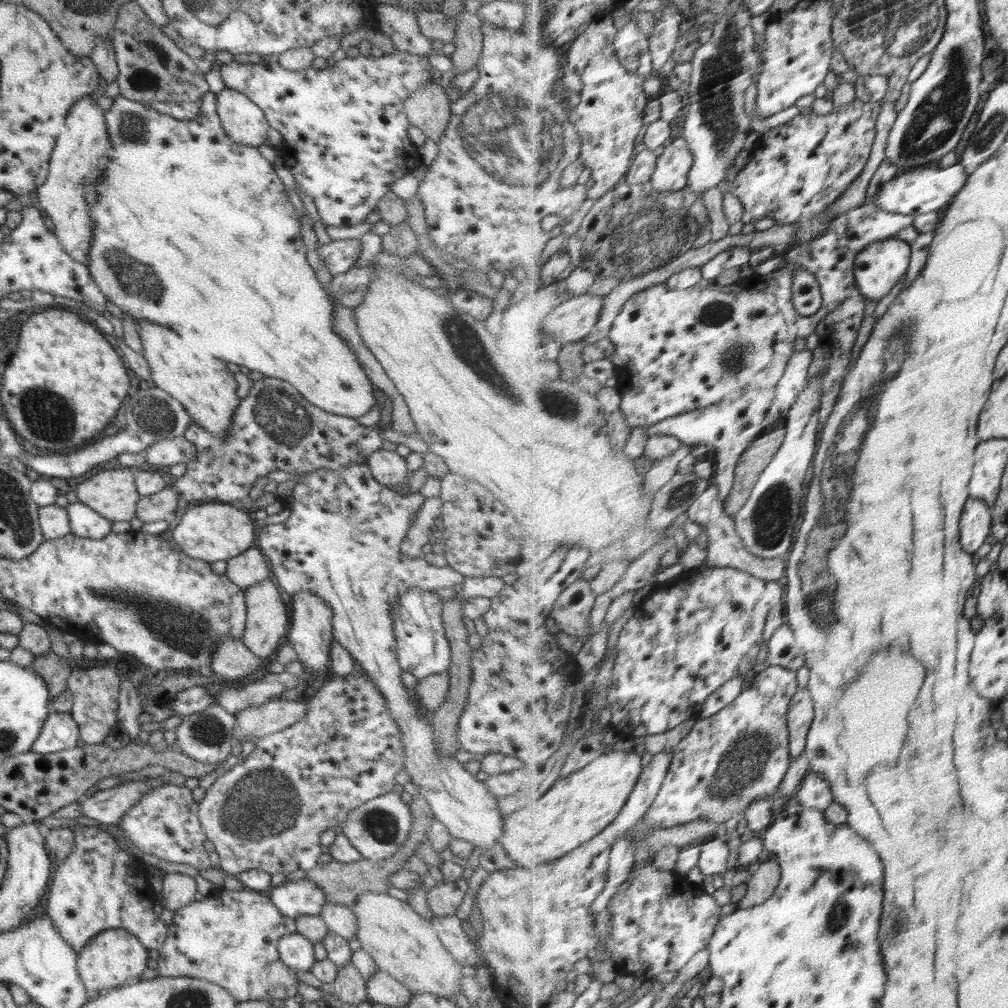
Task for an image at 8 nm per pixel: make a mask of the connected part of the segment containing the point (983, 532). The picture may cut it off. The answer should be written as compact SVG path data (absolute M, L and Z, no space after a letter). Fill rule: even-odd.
M971 496L962 517L962 544L971 553L979 551L993 534L992 506Z

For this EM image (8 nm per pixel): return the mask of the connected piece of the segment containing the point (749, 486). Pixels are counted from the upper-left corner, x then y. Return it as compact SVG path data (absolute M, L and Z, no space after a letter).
M785 426L772 434L762 434L742 455L737 468L737 481L727 500L726 511L731 517L737 516L745 508L757 482L785 444L787 433Z

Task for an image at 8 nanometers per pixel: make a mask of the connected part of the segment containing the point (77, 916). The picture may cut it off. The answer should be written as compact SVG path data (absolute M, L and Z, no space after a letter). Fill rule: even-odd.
M76 827L73 835L73 849L65 860L58 862L46 895L46 914L54 928L76 954L89 939L106 929L127 930L148 951L158 951L169 930L152 909L158 902L158 893L149 881L152 874L134 855L122 850L112 835L98 827Z

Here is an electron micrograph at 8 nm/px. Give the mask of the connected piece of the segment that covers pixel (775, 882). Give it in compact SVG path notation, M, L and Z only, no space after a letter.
M780 861L762 862L758 872L748 882L748 892L738 902L739 908L745 909L764 904L777 891L782 878L783 868Z

